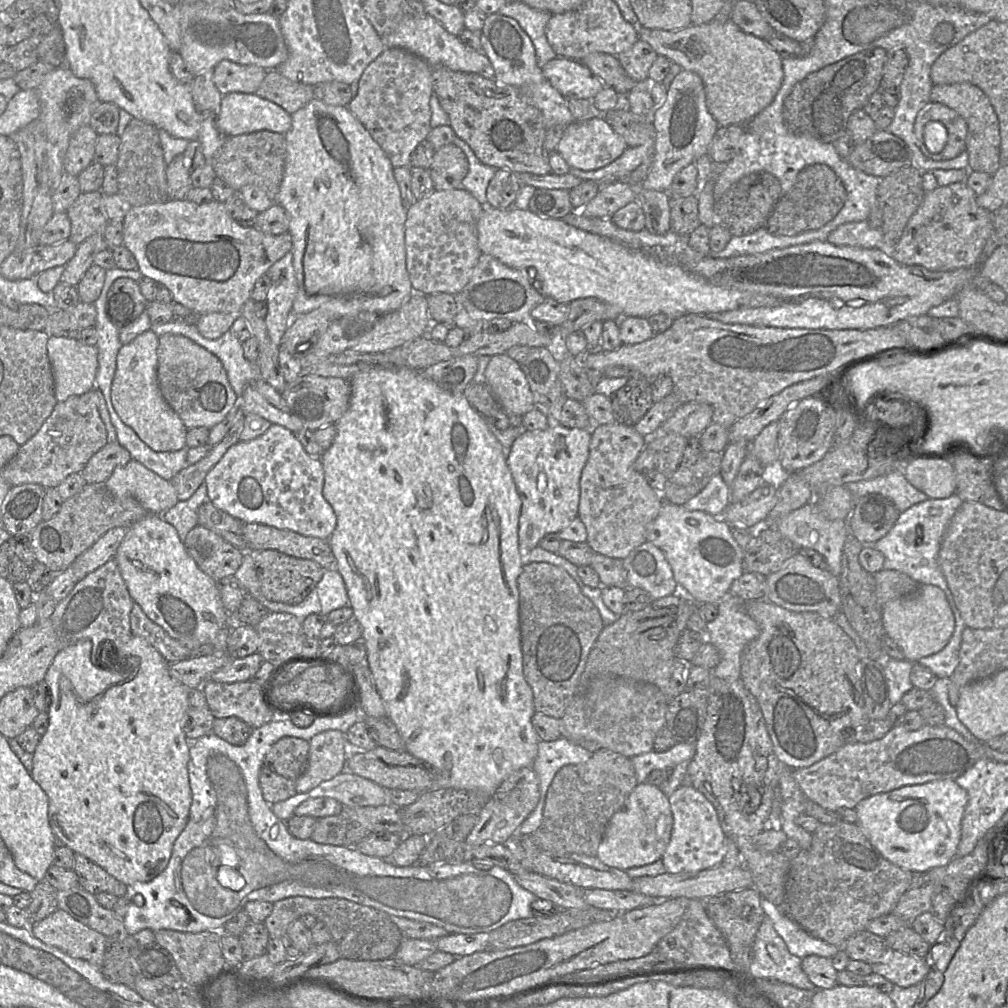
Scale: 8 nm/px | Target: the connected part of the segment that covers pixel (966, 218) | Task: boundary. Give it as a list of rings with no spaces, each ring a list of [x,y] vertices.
[[[962,182],[947,186],[937,186],[925,193],[923,202],[910,218],[899,241],[887,254],[900,264],[922,266],[930,271],[950,271],[959,268],[976,267],[980,264],[980,254],[987,240],[994,234],[992,213],[976,203],[976,197]]]

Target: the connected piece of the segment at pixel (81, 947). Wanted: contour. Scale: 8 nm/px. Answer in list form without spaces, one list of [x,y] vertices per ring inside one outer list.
[[[57,909],[28,927],[33,936],[44,944],[58,948],[68,956],[84,960],[94,967],[101,967],[108,939],[65,911]]]

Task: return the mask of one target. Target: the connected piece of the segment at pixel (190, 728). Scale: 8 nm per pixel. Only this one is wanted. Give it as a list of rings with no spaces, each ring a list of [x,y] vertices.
[[[201,688],[189,690],[189,703],[184,718],[184,733],[189,741],[195,741],[212,733],[214,717],[211,714]]]

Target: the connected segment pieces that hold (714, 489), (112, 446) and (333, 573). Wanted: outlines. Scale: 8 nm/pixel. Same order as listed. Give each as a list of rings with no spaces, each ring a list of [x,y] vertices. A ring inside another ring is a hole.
[[[717,474],[702,491],[683,506],[689,511],[698,510],[715,517],[722,517],[730,503],[730,486],[725,483],[720,474]]]
[[[117,441],[107,442],[87,462],[80,472],[86,483],[104,483],[114,469],[124,466],[132,459],[129,451]]]
[[[335,568],[324,570],[324,574],[316,586],[316,591],[321,604],[320,614],[324,616],[335,609],[349,605],[344,580]]]

